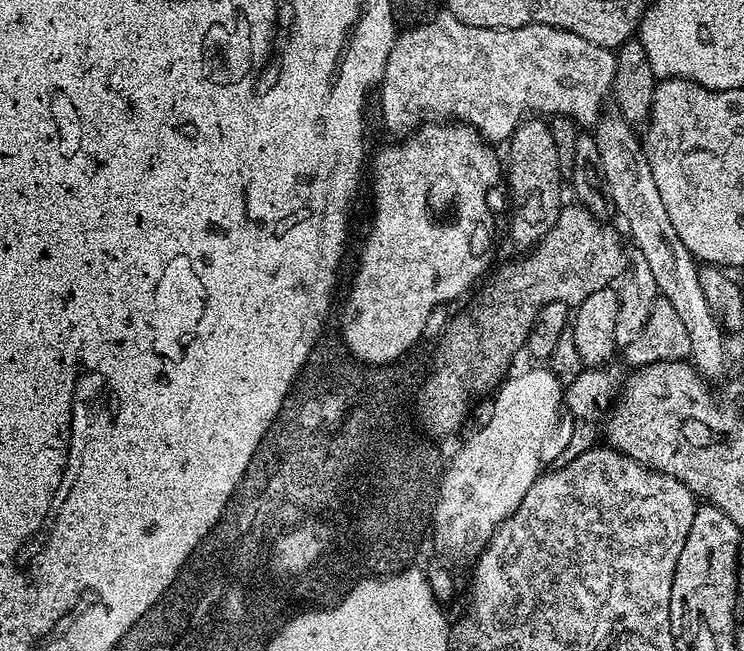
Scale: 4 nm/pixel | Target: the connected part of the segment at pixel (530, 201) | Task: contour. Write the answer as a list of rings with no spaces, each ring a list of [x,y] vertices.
[[[525,118],[507,141],[506,184],[512,191],[512,240],[520,250],[530,250],[558,222],[562,207],[558,152],[555,150],[551,126],[540,118]]]

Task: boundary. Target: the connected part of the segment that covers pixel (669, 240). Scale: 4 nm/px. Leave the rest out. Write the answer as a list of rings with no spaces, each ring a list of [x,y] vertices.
[[[617,112],[603,113],[593,127],[592,135],[595,146],[598,147],[608,199],[613,209],[617,209],[626,222],[630,236],[639,250],[639,257],[653,271],[657,293],[670,302],[677,311],[678,318],[685,323],[686,334],[690,339],[692,366],[705,380],[714,382],[724,372],[724,332],[720,322],[710,312],[701,290],[699,265],[670,224],[669,214],[662,203],[662,196],[658,194],[650,164],[643,154],[643,145],[639,137],[634,136],[634,132],[635,129]]]

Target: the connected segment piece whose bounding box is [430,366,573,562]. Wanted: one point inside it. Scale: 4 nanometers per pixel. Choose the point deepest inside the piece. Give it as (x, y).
(485, 481)

